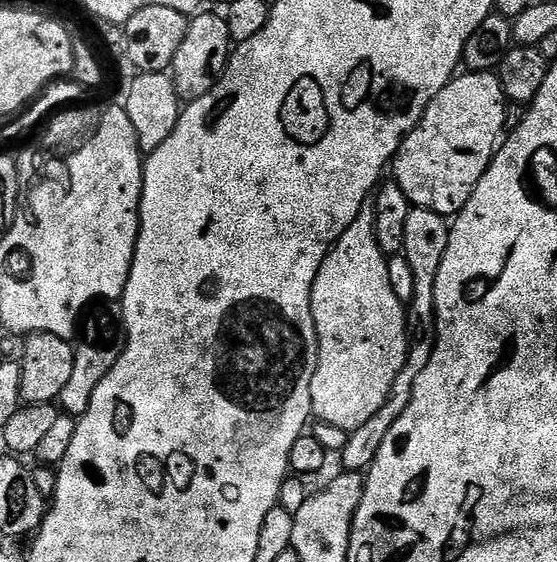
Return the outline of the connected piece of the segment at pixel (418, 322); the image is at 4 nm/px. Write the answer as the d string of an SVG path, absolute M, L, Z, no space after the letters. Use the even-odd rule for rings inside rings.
M415 206L408 209L406 222L402 230L402 246L400 247L400 252L410 266L410 274L414 278L414 288L410 301L410 328L412 333L408 361L402 366L398 378L394 378L394 386L390 386L390 394L378 410L378 414L374 414L374 418L362 422L362 426L358 426L354 431L348 433L346 446L338 454L338 460L340 460L342 466L340 468L345 473L363 473L372 465L378 446L382 446L382 438L386 438L386 434L390 434L390 426L394 426L394 422L398 422L402 410L406 410L406 406L410 402L414 378L418 378L418 374L422 374L422 370L426 370L426 362L430 362L432 347L436 344L432 298L438 266L442 264L442 254L446 252L449 227L449 221L434 210L426 210Z

